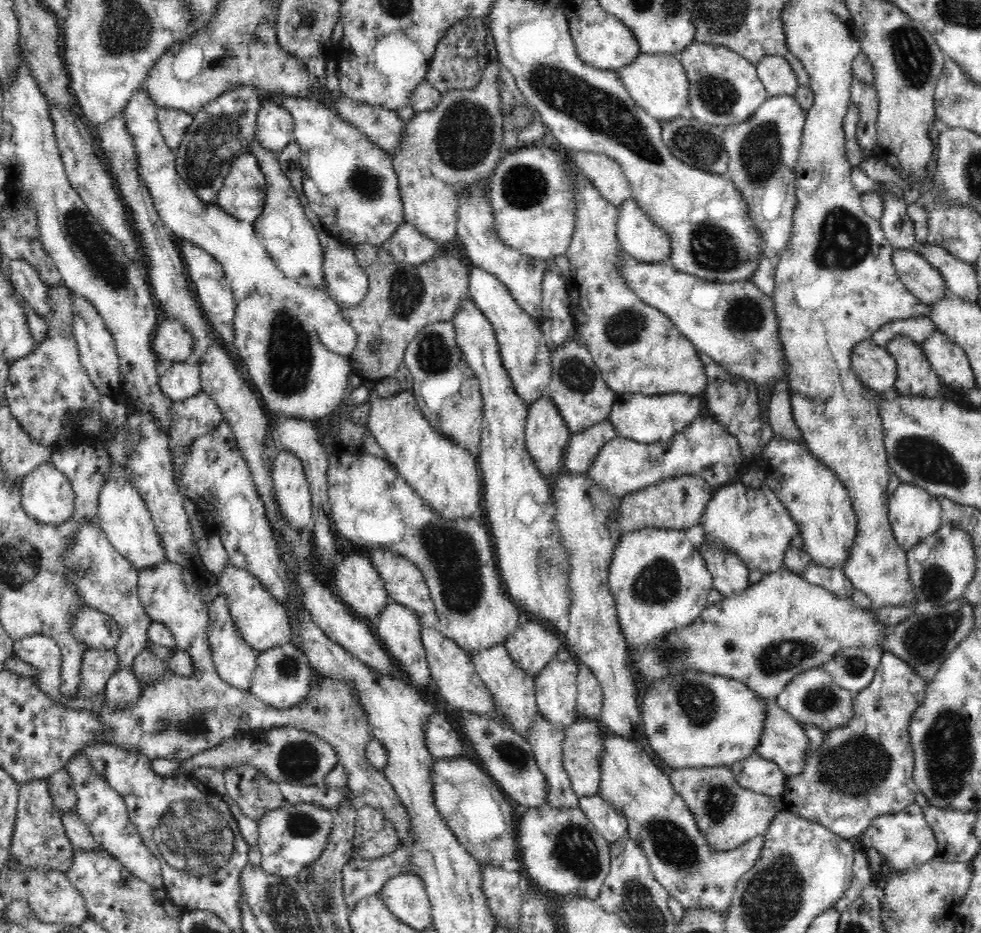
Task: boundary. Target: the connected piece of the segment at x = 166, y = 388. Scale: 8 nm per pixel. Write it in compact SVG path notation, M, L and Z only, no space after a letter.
M185 361L170 364L164 375L159 378L159 387L172 402L192 398L203 390L200 363Z

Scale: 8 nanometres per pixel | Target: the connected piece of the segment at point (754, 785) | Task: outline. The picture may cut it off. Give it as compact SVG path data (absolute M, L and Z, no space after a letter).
M756 752L731 766L731 771L742 788L772 797L782 797L785 785L783 770Z

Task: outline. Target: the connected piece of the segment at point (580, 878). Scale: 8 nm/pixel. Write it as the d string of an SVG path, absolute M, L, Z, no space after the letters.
M548 803L541 807L529 807L528 811L518 816L519 862L523 862L523 873L528 883L542 891L554 895L572 895L597 900L601 884L608 876L610 868L609 846L611 845L588 820L588 817L576 808L554 808Z

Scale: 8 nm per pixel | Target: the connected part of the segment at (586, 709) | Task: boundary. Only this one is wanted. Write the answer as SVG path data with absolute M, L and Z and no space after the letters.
M579 663L577 687L577 712L584 718L598 720L604 702L602 688L593 671L582 663Z

